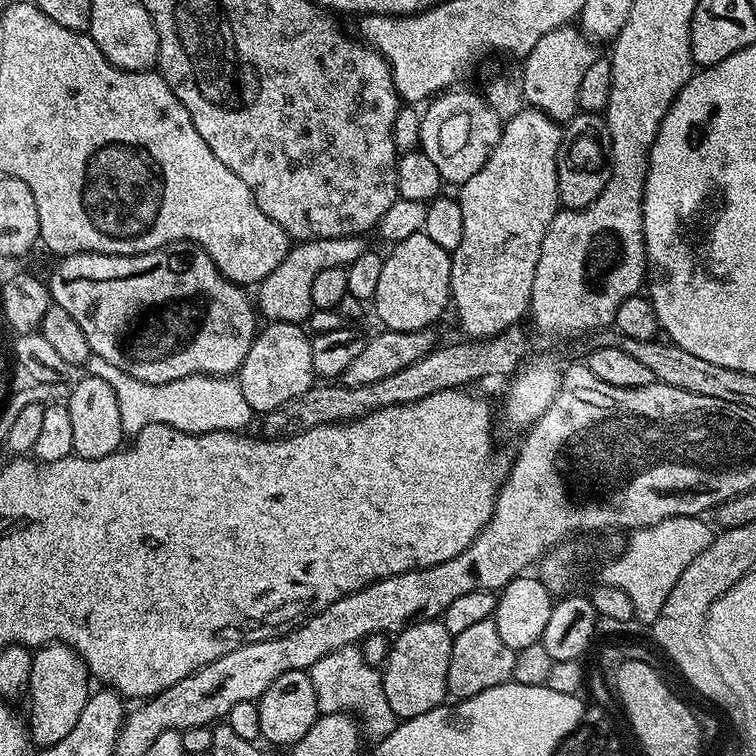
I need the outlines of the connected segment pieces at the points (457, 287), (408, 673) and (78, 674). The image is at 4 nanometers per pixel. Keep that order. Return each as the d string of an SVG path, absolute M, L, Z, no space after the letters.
M525 106L514 118L503 121L500 137L482 170L466 183L459 185L458 199L462 206L462 242L458 242L452 257L450 286L451 307L456 308L460 328L465 337L488 340L502 330L515 328L520 319L529 315L532 306L534 270L542 250L542 238L561 207L558 190L558 146L562 128L557 121L534 107Z
M435 619L411 624L391 641L382 665L382 679L388 703L387 711L397 721L418 718L418 714L426 714L445 703L448 696L446 674L450 670L453 639L443 622Z
M45 644L32 652L32 669L28 679L27 699L32 699L30 740L33 745L47 746L62 742L78 722L82 706L90 695L90 673L84 659L68 644Z

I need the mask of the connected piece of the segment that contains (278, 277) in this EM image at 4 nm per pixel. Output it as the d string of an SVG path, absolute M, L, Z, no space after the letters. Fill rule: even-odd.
M343 236L306 240L289 247L286 258L274 270L270 270L270 274L266 274L266 278L261 280L255 289L254 300L258 305L259 315L265 321L282 324L300 324L307 321L314 311L310 289L318 270L347 269L348 265L354 262L354 258L366 251L366 244L363 242L359 236Z

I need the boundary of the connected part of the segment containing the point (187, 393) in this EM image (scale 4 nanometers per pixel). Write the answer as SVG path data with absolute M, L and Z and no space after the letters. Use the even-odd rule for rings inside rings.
M91 355L86 365L87 375L110 382L118 397L125 437L135 438L146 426L161 424L197 436L207 432L240 432L244 424L246 405L242 398L239 379L232 376L187 376L165 384L143 384L138 378L118 370L106 358Z

